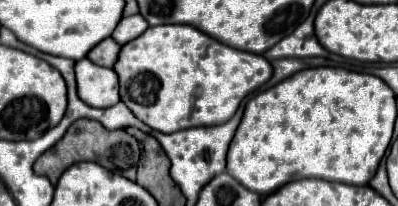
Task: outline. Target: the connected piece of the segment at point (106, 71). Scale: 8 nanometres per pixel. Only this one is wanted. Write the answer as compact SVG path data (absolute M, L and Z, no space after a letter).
M82 58L74 66L78 96L92 108L108 108L120 102L118 76L112 68L98 66L88 58Z

